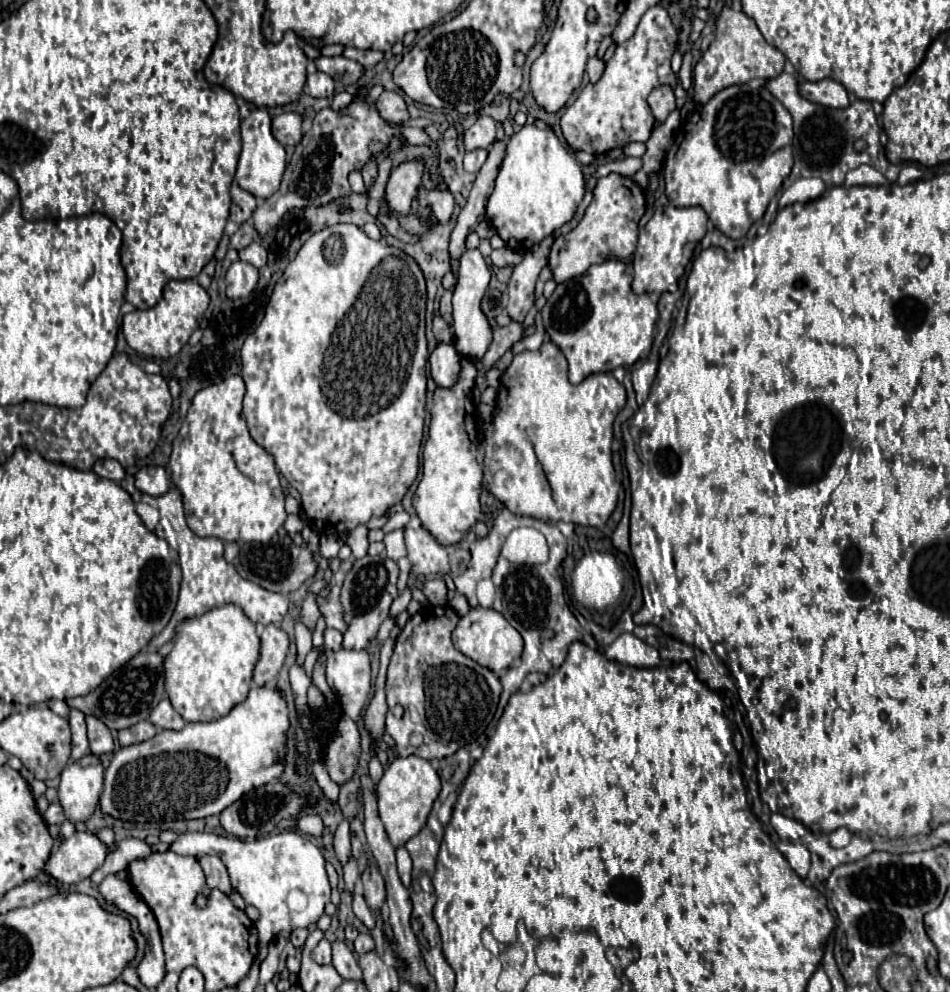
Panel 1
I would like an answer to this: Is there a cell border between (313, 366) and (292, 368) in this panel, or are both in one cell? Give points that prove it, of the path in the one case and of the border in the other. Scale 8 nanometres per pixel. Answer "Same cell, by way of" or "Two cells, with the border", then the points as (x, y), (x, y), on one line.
Same cell, by way of (293, 366)

